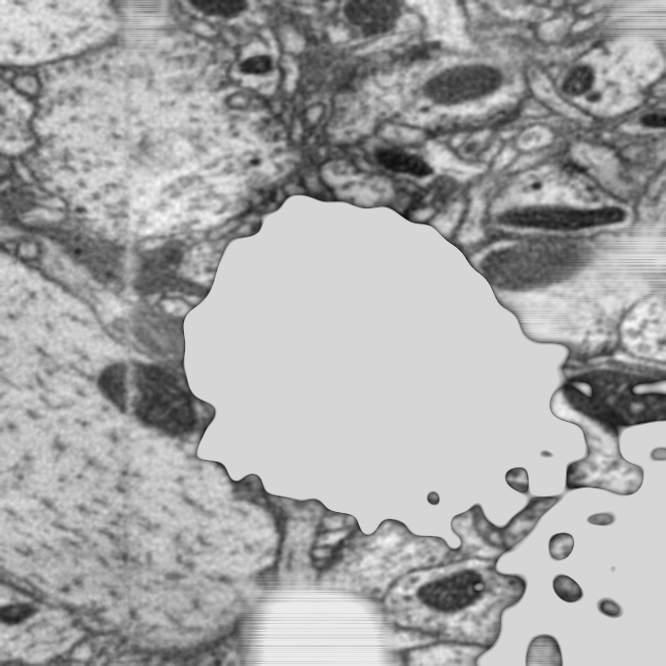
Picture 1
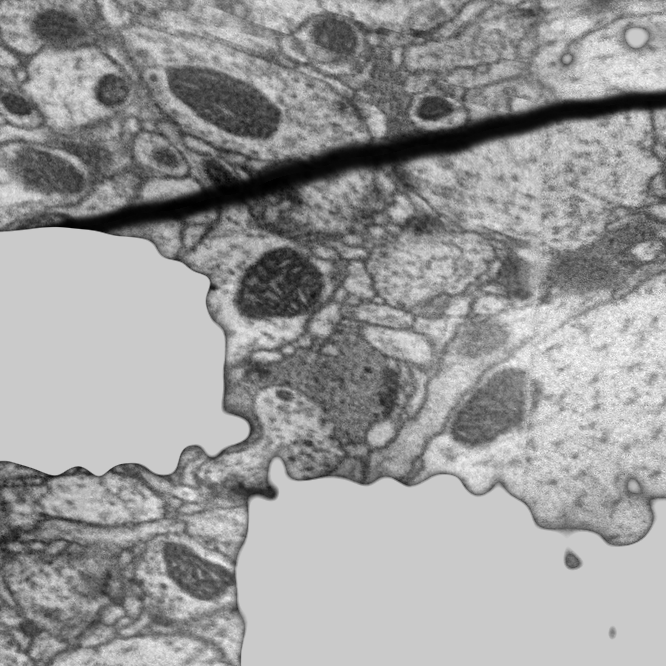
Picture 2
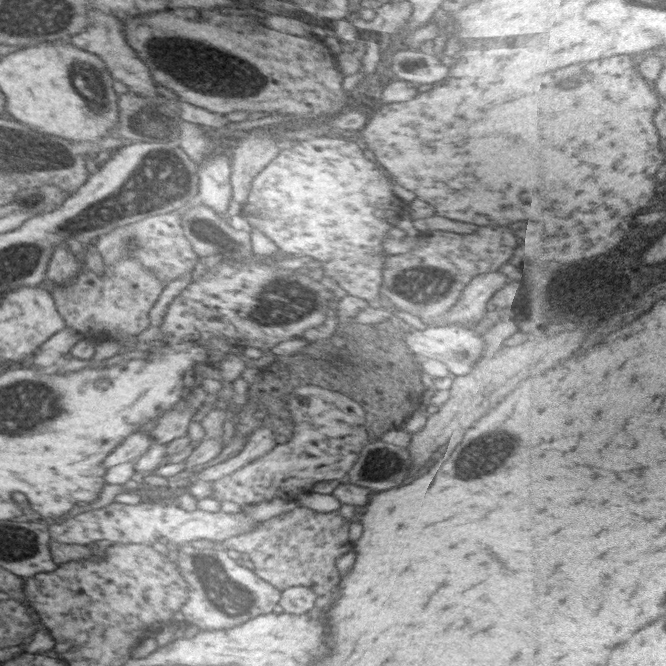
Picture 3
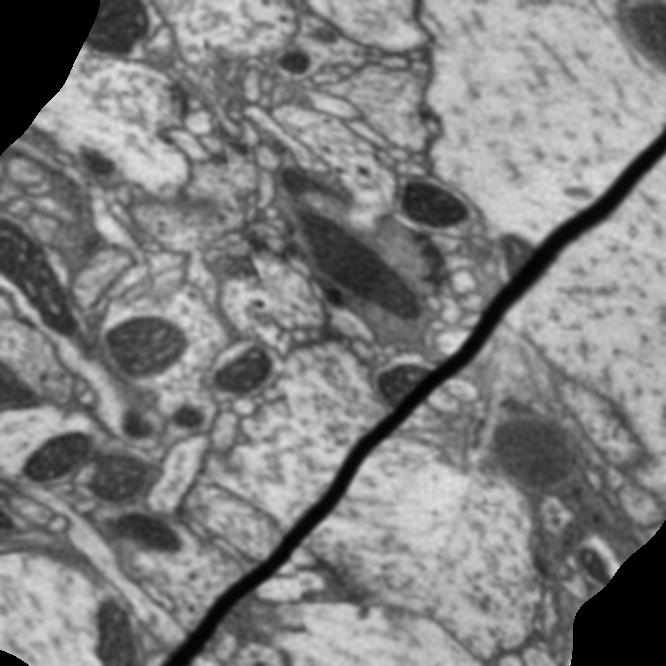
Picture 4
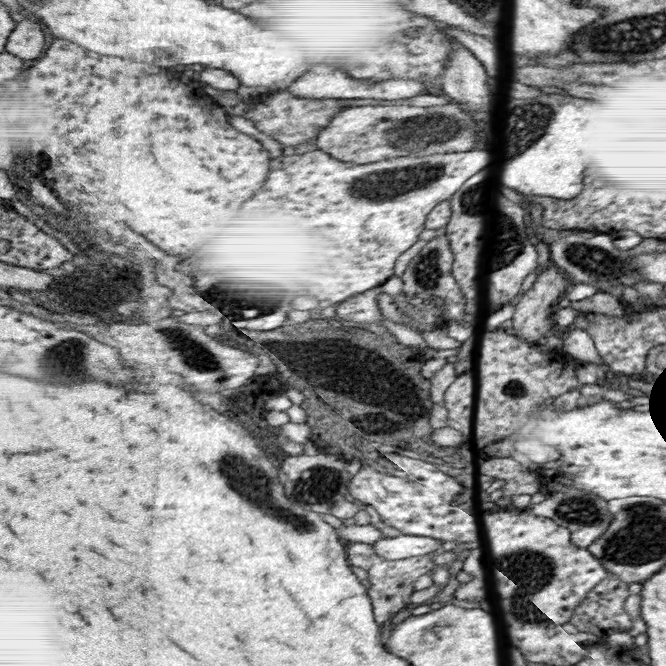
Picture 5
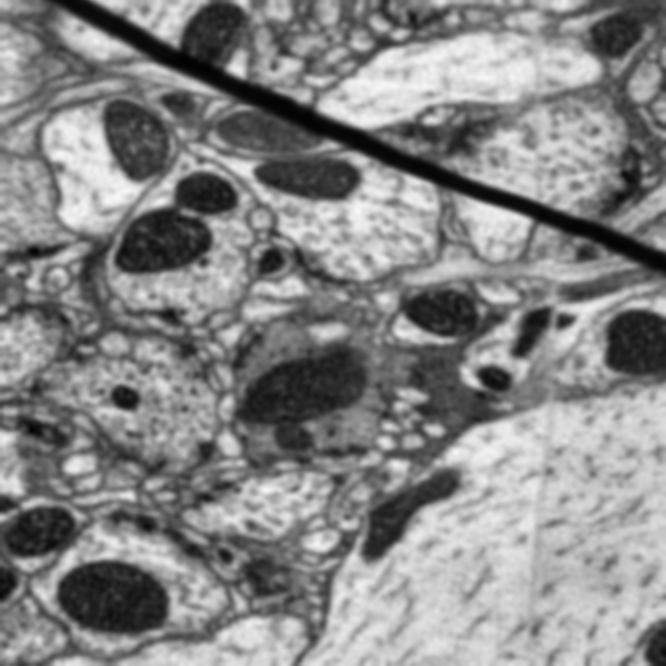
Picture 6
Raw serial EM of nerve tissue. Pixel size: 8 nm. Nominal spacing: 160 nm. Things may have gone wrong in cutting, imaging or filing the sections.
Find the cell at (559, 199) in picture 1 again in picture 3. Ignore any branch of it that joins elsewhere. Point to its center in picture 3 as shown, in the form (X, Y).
(27, 203)

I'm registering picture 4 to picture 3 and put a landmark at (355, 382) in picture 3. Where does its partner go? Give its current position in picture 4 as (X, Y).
(371, 261)

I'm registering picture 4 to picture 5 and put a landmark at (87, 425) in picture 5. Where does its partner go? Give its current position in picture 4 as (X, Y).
(597, 314)

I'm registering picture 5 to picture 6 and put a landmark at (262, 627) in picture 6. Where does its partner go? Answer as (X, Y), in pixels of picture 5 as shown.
(451, 625)

